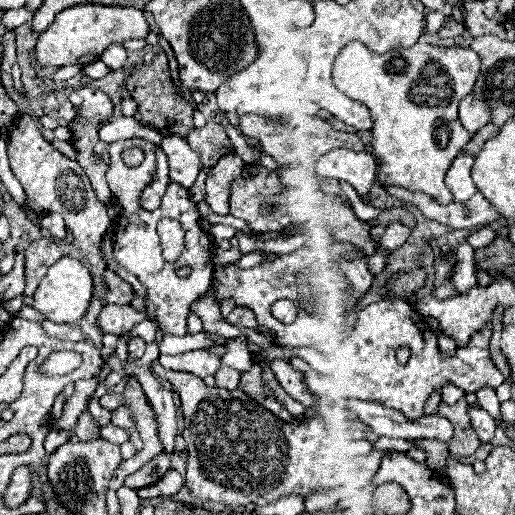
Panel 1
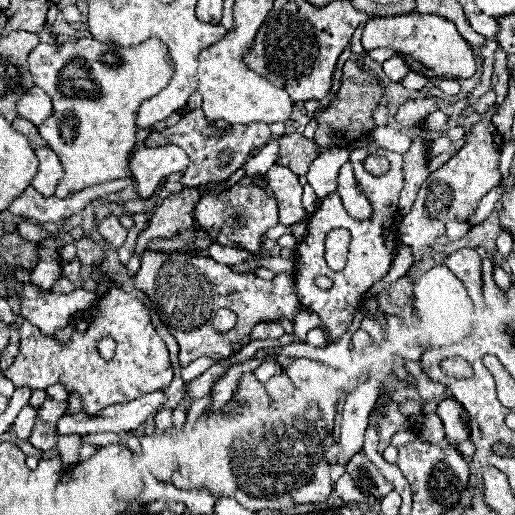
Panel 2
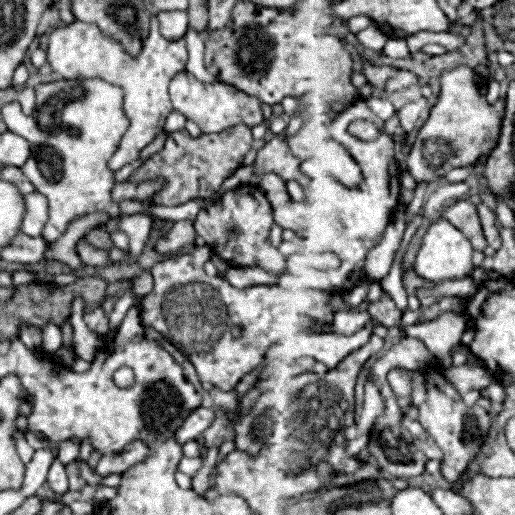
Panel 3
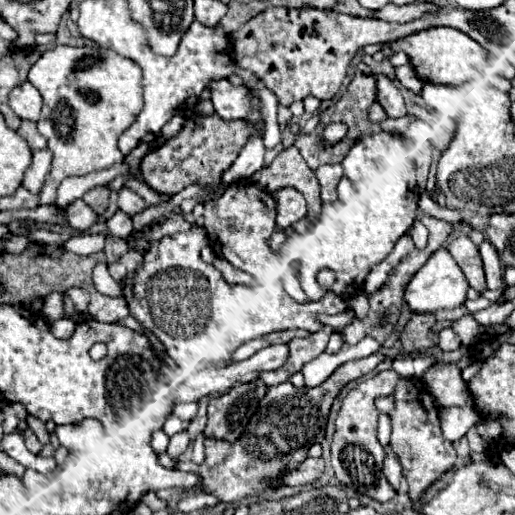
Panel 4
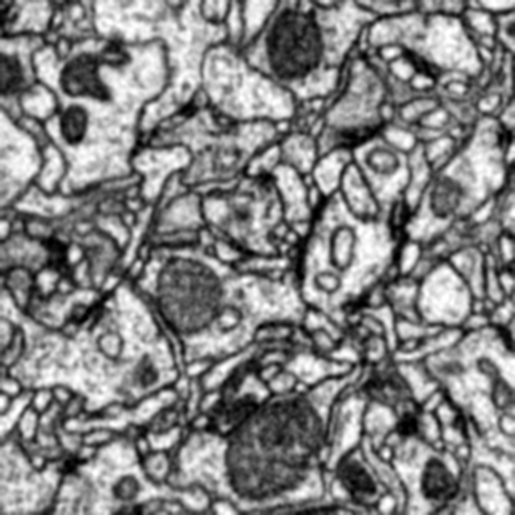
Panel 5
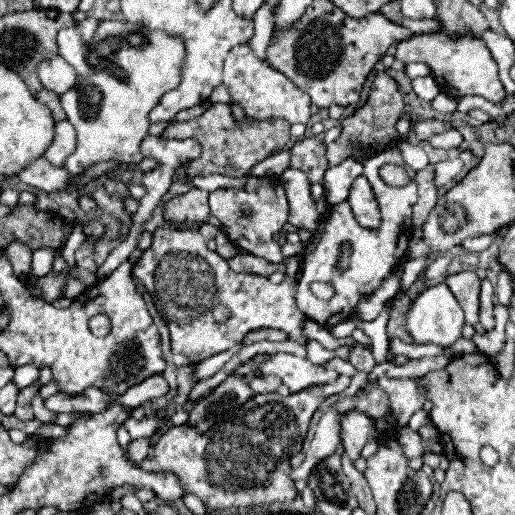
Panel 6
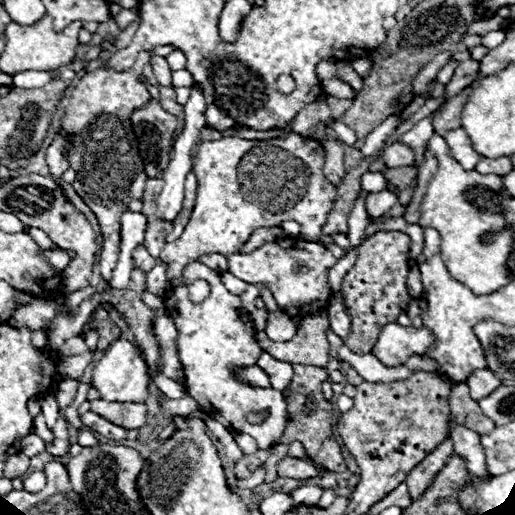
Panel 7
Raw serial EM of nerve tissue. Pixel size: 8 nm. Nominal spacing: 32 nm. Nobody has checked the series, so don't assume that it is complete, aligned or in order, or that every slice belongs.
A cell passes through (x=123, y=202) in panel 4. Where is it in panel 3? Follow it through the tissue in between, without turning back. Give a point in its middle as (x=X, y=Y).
(x=139, y=226)

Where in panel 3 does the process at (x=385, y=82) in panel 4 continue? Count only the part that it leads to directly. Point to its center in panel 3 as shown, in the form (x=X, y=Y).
(x=376, y=76)

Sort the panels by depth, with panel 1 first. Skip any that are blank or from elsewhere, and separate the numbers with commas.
1, 2, 5, 6, 3, 7, 4

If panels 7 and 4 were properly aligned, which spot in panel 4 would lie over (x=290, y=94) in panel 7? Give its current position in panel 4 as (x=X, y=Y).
(x=104, y=340)

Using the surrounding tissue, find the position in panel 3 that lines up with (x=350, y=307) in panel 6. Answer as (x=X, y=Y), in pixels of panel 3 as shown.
(x=361, y=269)

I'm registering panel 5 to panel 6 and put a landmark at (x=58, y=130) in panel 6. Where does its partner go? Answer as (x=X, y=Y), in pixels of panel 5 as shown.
(x=44, y=155)

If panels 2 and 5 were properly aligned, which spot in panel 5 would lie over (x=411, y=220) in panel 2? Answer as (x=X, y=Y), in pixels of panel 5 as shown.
(x=416, y=218)

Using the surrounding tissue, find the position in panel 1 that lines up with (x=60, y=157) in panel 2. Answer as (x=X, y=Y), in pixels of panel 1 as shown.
(x=450, y=163)

